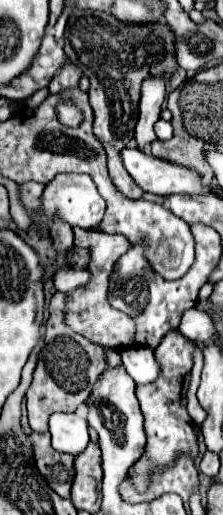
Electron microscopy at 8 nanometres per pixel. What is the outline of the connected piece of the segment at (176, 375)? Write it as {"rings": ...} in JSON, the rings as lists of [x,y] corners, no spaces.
{"rings":[[[170,332],[160,346],[154,350],[156,362],[160,364],[160,374],[152,384],[138,384],[136,386],[136,396],[140,400],[140,408],[144,414],[144,428],[146,428],[146,448],[144,454],[134,462],[134,466],[130,468],[130,482],[134,484],[134,488],[138,492],[146,492],[148,490],[148,478],[152,476],[154,468],[168,468],[176,462],[176,456],[186,454],[192,460],[198,458],[200,448],[198,448],[198,436],[196,436],[196,428],[192,418],[188,416],[186,410],[186,396],[182,394],[182,386],[184,380],[192,368],[192,344],[188,340],[184,340],[184,336],[180,332]]]}

